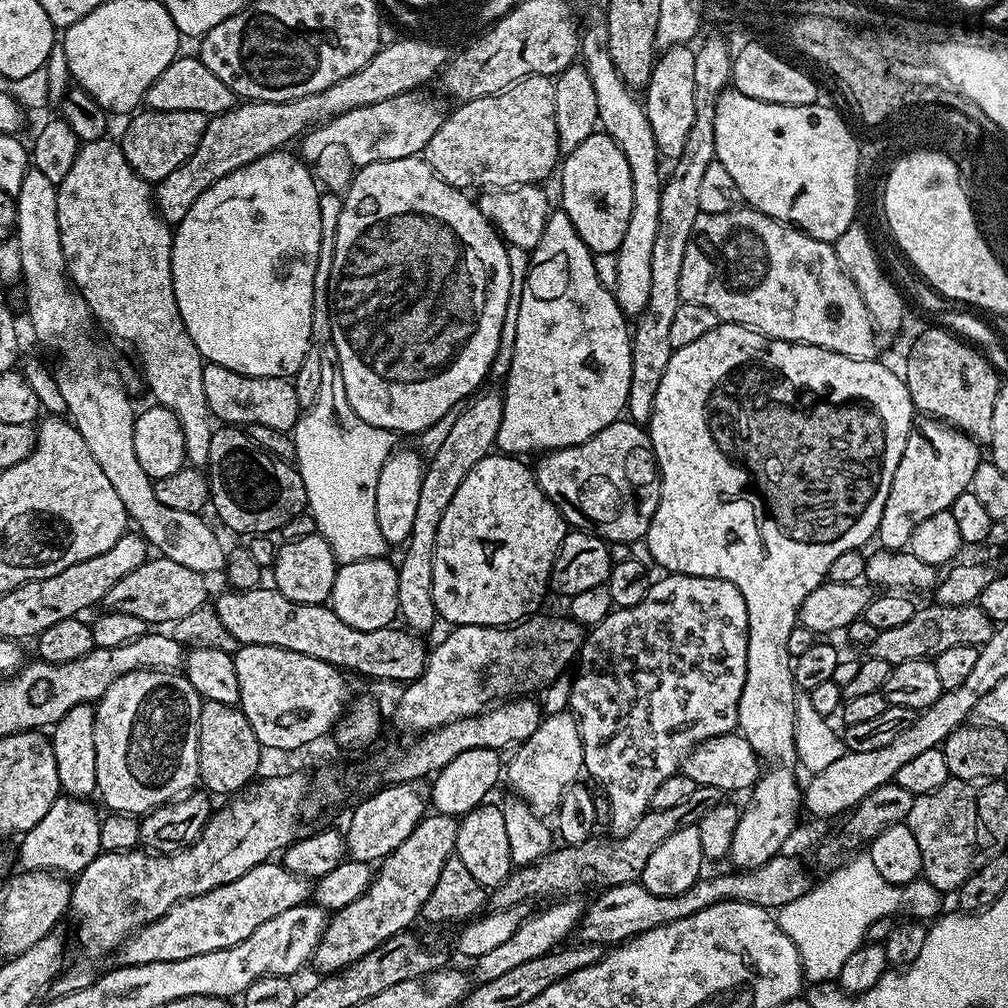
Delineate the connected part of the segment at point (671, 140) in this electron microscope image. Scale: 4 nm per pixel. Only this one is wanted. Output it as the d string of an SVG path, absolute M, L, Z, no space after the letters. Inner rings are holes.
M675 44L659 53L652 77L642 92L644 113L654 130L654 142L665 161L674 162L686 150L686 138L694 126L694 58L695 51L688 44Z

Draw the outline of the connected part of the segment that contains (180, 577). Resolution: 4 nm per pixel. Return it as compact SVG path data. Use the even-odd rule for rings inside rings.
M157 555L145 560L138 570L130 570L122 582L114 582L102 604L105 609L114 612L134 614L134 618L142 618L149 626L168 626L206 604L209 599L208 584L204 580L207 580L205 573L190 570L179 562L170 562Z

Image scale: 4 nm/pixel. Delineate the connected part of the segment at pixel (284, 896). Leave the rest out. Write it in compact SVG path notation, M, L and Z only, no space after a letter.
M269 862L254 866L242 878L234 878L234 882L226 882L226 886L218 886L206 894L198 894L194 898L186 898L162 918L154 918L146 926L142 926L138 931L133 932L114 953L115 963L121 968L130 966L146 966L150 962L178 962L182 958L194 958L198 954L210 954L214 950L226 950L230 946L238 946L238 942L246 942L262 922L270 922L270 918L278 918L278 914L283 914L285 910L290 910L294 906L305 903L310 896L310 884L304 877L286 870L283 863Z

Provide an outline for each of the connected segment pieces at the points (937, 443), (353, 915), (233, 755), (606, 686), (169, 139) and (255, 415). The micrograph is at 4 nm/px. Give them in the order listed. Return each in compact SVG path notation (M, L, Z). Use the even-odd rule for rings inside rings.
M920 418L912 425L912 432L906 438L906 450L902 450L902 462L898 462L898 470L894 470L894 482L890 486L890 494L886 498L886 506L882 510L882 518L878 529L878 540L888 550L900 550L908 543L914 529L926 518L939 512L951 509L954 498L958 494L969 491L974 478L974 470L982 462L981 445L958 428L935 418Z
M425 815L418 826L414 826L410 838L406 838L398 850L379 861L367 890L354 898L350 906L335 909L331 913L311 958L311 967L316 967L320 974L335 974L391 936L409 931L413 927L412 923L418 920L430 890L434 890L434 882L438 882L442 866L456 851L457 823L455 816Z
M204 700L200 706L198 718L198 770L199 783L209 793L224 796L227 792L239 794L257 779L258 756L261 744L254 726L239 707ZM205 784L205 785L204 785Z
M664 574L653 583L638 606L616 608L599 624L585 635L584 644L580 647L578 665L580 669L572 676L572 693L568 708L580 726L580 741L584 747L583 771L588 772L604 787L608 795L608 804L612 807L612 828L617 837L624 836L652 808L652 796L666 782L666 778L677 775L681 771L684 760L691 754L696 745L712 736L725 736L728 732L736 732L740 722L740 699L743 687L746 686L746 646L748 645L748 611L746 602L738 590L730 582L722 578L706 578L705 576L678 576Z
M140 110L131 117L132 120L124 128L124 140L119 141L120 149L124 151L126 162L143 180L155 182L166 178L170 170L178 170L194 150L198 150L198 142L202 142L202 134L208 125L208 117L194 110L166 110L165 112L154 112L151 110Z
M205 363L202 370L202 390L206 394L206 402L210 406L213 417L228 426L270 426L270 430L282 430L291 433L302 415L298 402L298 394L294 394L294 386L287 376L247 376L234 370L226 370L226 366Z

